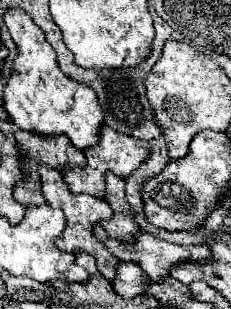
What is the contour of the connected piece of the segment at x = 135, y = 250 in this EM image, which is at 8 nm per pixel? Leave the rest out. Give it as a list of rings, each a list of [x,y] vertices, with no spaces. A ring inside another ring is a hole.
[[[96,225],[96,227],[94,227],[94,235],[96,235],[96,239],[98,239],[100,243],[104,243],[106,249],[108,249],[114,257],[118,257],[120,261],[130,261],[130,263],[140,265],[140,267],[144,269],[144,273],[146,273],[152,281],[160,281],[160,279],[168,277],[170,271],[172,271],[172,267],[178,265],[178,263],[190,263],[190,261],[202,263],[202,261],[208,261],[208,257],[212,257],[210,249],[208,249],[206,245],[202,245],[202,247],[198,247],[198,245],[174,245],[174,243],[162,241],[162,239],[158,239],[158,237],[150,235],[150,233],[144,233],[144,231],[136,233],[136,241],[134,241],[134,243],[122,243],[122,241],[110,237],[102,225]]]

